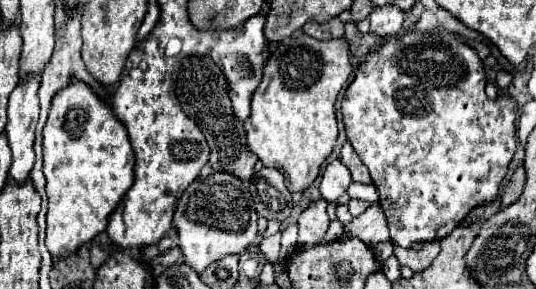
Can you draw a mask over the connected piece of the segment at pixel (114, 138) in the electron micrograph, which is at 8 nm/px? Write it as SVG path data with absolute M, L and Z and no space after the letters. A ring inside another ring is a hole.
M81 81L69 83L61 93L53 97L49 119L43 129L43 171L47 177L47 249L53 257L65 259L77 253L79 247L103 233L109 223L109 215L115 211L127 189L133 185L135 153L129 143L125 125L113 115L113 111Z

